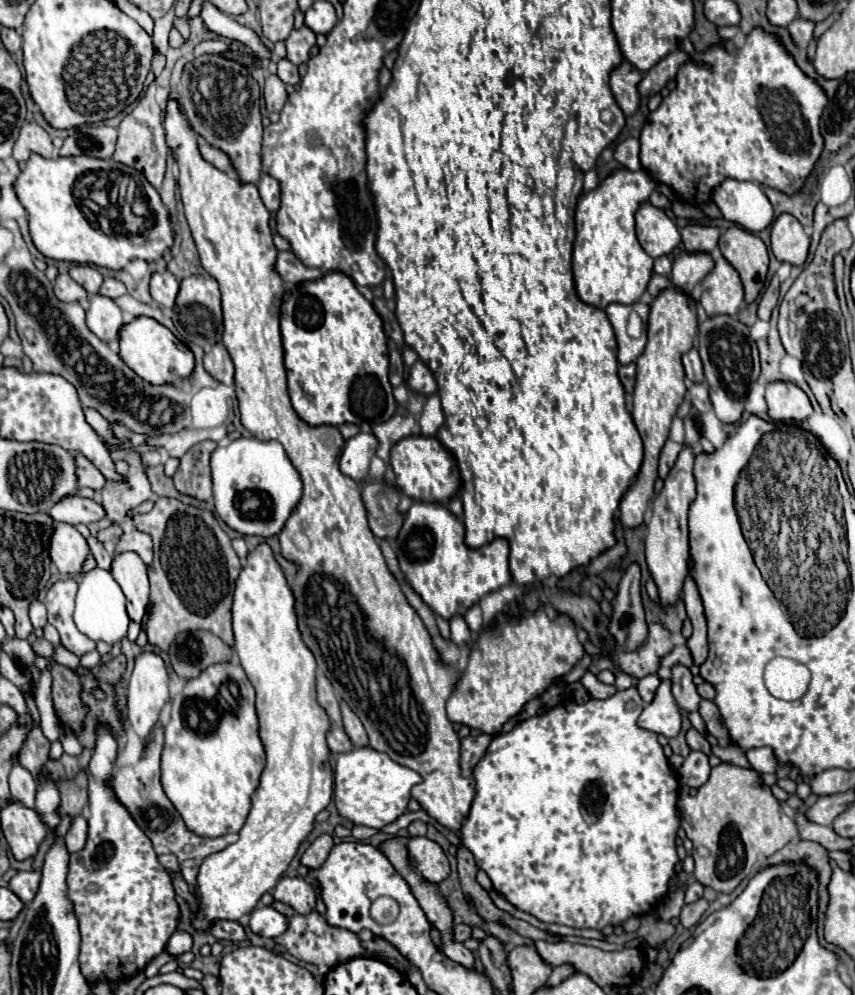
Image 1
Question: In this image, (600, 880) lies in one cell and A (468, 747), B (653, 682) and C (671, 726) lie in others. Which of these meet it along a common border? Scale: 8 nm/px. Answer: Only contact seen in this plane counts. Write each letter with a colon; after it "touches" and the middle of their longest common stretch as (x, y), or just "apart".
A: touches (483, 756)
B: touches (639, 694)
C: touches (640, 726)

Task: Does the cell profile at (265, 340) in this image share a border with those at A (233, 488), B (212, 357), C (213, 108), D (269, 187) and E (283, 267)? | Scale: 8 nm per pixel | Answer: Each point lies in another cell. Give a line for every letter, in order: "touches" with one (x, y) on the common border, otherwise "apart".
A: touches (295, 468)
B: touches (231, 360)
C: touches (188, 118)
D: touches (261, 199)
E: touches (278, 272)

